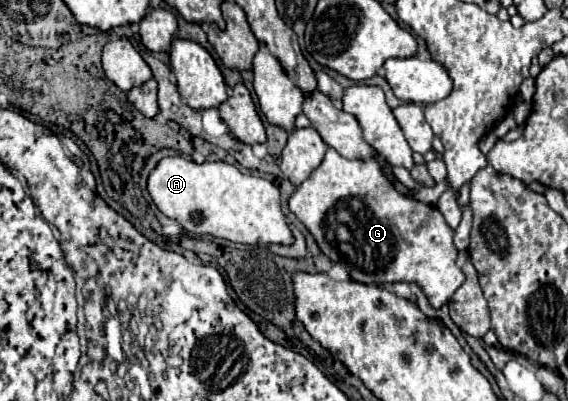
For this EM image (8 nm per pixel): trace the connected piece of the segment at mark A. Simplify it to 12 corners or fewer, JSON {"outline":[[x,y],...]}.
{"outline":[[163,158],[157,208],[193,234],[293,244],[279,188]]}

